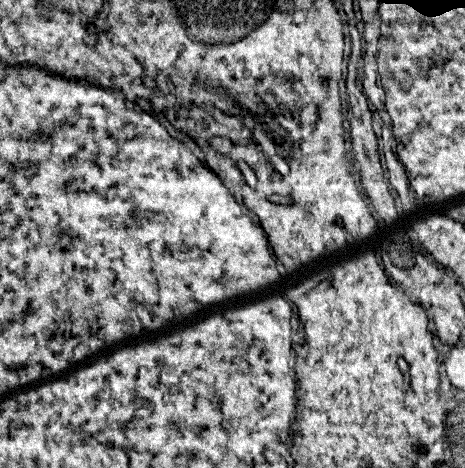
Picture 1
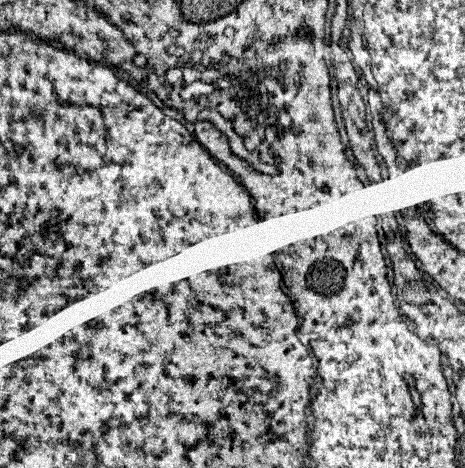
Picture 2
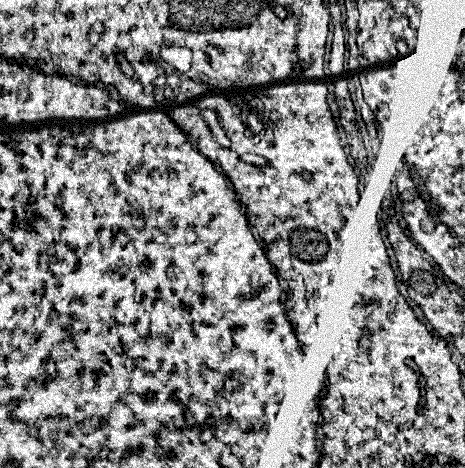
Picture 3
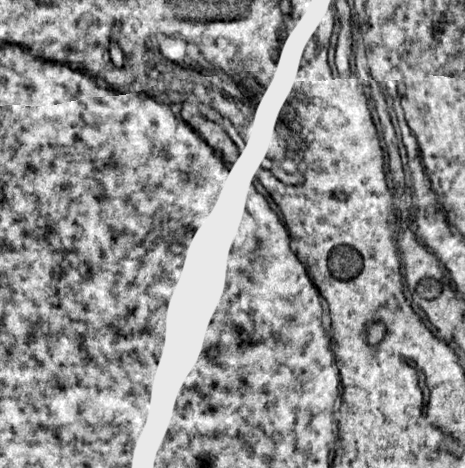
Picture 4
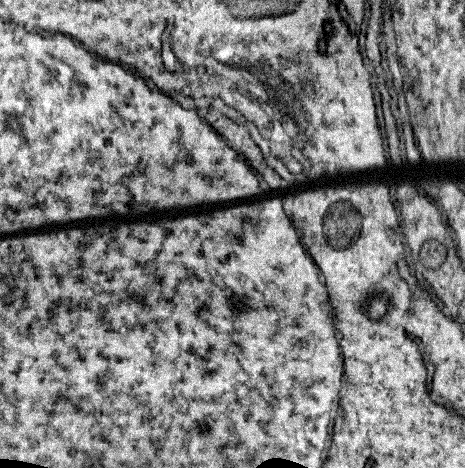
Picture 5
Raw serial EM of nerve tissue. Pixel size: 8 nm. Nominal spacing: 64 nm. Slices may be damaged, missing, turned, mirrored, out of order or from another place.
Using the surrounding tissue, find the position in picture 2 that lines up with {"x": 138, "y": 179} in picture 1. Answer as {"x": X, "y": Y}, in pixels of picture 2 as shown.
{"x": 129, "y": 156}

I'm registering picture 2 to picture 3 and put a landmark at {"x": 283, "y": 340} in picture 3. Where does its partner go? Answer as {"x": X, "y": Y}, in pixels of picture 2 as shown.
{"x": 299, "y": 365}

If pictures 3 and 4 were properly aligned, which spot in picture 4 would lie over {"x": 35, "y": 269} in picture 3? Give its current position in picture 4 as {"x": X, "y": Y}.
{"x": 47, "y": 278}

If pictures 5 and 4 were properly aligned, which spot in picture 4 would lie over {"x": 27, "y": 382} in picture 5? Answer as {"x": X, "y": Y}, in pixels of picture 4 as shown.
{"x": 7, "y": 412}

